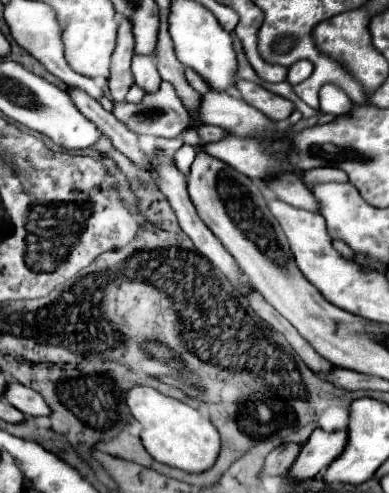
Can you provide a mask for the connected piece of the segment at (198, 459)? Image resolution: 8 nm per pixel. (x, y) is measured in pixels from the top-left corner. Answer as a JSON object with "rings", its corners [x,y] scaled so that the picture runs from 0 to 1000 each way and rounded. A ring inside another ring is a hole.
{"rings":[[[347,783],[326,799],[326,819],[347,844],[352,856],[362,856],[368,876],[362,892],[373,901],[373,913],[409,937],[429,945],[450,945],[460,953],[476,953],[486,961],[517,961],[532,957],[568,913],[568,880],[548,864],[542,852],[522,848],[501,828],[434,807],[398,787],[383,783]]]}

